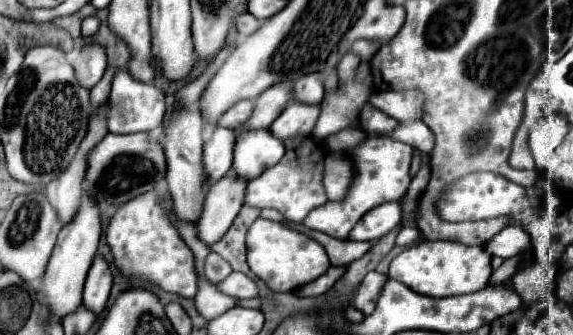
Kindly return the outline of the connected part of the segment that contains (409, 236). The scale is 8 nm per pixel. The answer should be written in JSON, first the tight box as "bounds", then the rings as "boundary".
{"bounds":[395,227,421,247],"boundary":[[[401,227],[399,229],[399,235],[397,235],[397,241],[395,245],[399,247],[407,247],[407,245],[413,245],[417,241],[421,241],[421,231],[419,229],[411,229],[411,227]]]}

